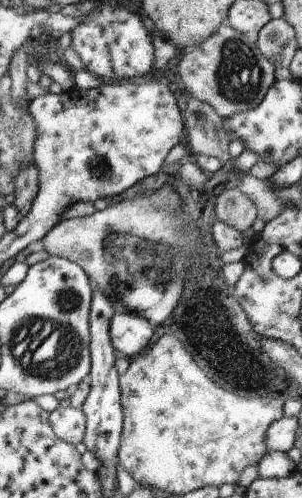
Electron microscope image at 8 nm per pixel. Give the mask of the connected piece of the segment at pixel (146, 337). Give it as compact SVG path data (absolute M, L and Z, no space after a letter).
M134 312L115 313L109 330L113 348L129 359L140 355L157 336L154 335L154 325Z

